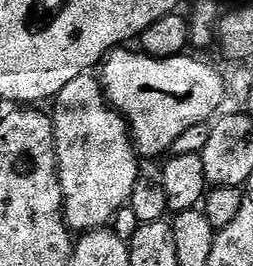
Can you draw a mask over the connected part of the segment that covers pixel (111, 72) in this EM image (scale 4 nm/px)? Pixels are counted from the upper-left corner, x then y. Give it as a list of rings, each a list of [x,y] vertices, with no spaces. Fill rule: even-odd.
[[[116,50],[103,61],[101,83],[104,93],[111,101],[111,107],[123,113],[140,157],[166,157],[189,126],[208,123],[220,111],[218,108],[224,106],[227,80],[224,73],[192,54],[153,58],[142,50],[127,51],[131,50]]]

